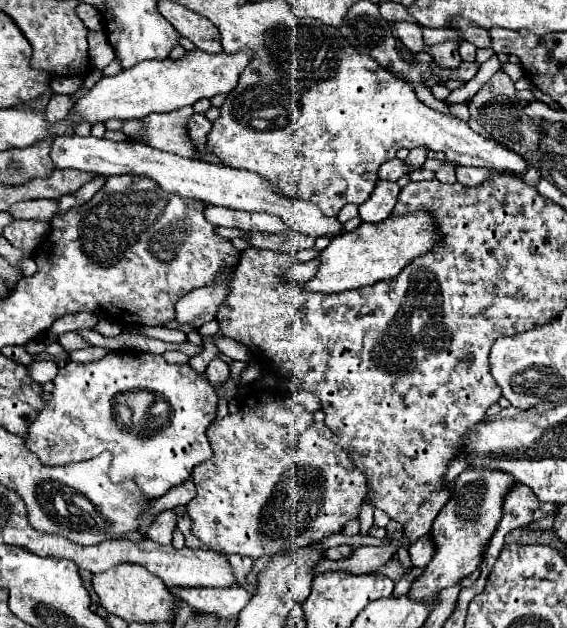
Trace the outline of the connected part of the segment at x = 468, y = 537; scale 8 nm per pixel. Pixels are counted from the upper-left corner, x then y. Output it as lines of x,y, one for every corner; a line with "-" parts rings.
471,466
457,476
457,480
451,484
449,502
441,508
439,516
433,522
431,536
435,542
435,556
431,564
423,570
423,574
411,582
411,600
433,608
439,602
441,590
459,584
473,570
479,568
483,552
487,550
489,540
503,518
503,500
513,486
515,478
511,474
491,468

